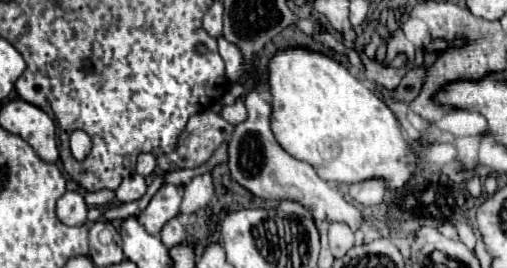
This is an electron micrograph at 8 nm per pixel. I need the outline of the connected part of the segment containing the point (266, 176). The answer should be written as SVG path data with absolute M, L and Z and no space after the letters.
M249 91L245 95L245 107L247 107L247 121L239 123L235 127L233 137L229 139L229 171L231 177L247 189L251 195L261 199L291 199L301 203L305 209L309 209L315 217L315 221L327 221L327 223L347 223L353 231L361 229L367 217L363 211L347 201L333 185L323 181L315 169L303 161L297 161L291 157L275 139L271 131L271 105L265 103L257 91Z

